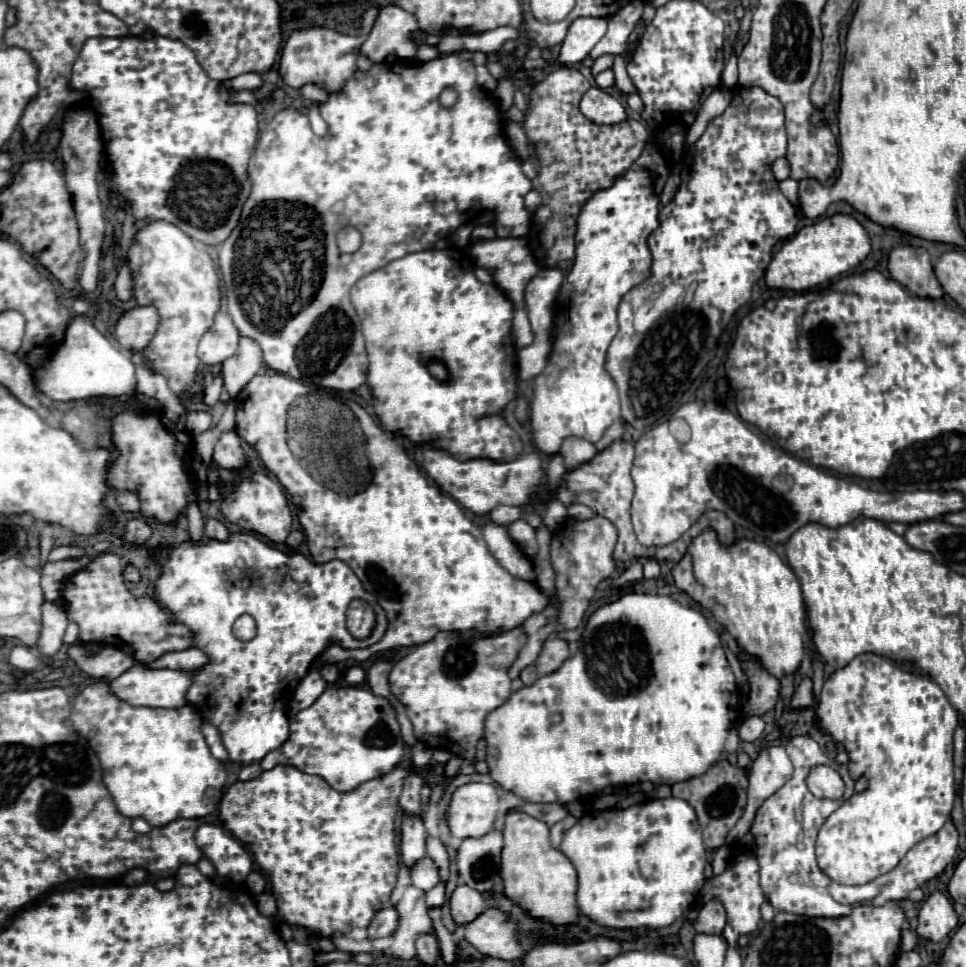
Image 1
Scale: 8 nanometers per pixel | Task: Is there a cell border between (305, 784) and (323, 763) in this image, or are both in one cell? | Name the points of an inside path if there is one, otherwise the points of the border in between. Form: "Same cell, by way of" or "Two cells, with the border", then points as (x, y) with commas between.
Two cells, with the border (269, 770), (272, 770), (274, 766), (294, 766), (297, 770), (301, 770), (301, 772), (306, 774), (320, 776), (338, 792), (351, 792), (353, 790)

